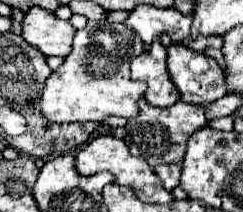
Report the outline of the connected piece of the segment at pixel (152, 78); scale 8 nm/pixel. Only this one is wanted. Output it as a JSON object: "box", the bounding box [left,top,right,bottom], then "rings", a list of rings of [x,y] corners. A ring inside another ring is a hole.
{"box":[132,38,180,108],"rings":[[[154,38],[150,50],[132,60],[132,78],[148,84],[146,102],[160,108],[180,100],[180,92],[170,80],[170,74],[166,68],[166,56],[168,54],[160,38]]]}

